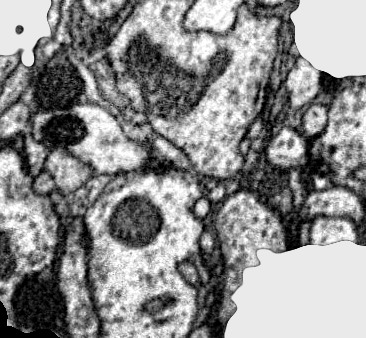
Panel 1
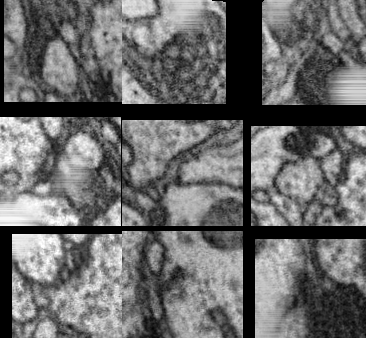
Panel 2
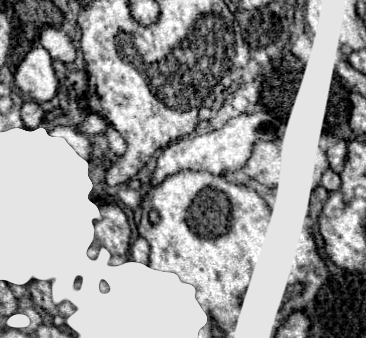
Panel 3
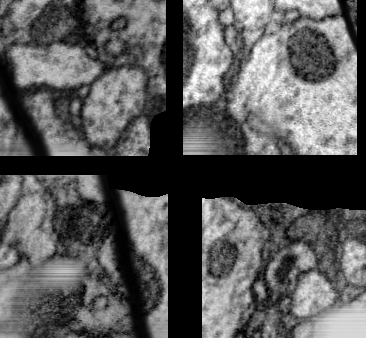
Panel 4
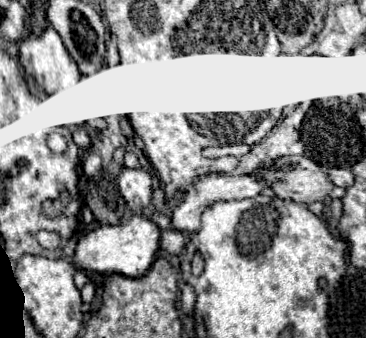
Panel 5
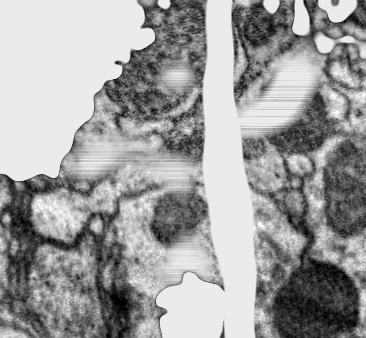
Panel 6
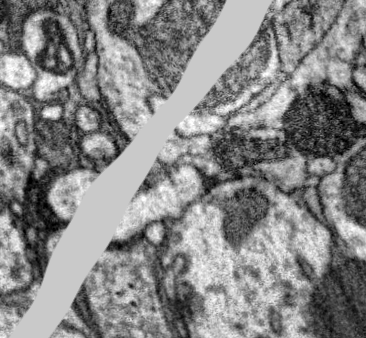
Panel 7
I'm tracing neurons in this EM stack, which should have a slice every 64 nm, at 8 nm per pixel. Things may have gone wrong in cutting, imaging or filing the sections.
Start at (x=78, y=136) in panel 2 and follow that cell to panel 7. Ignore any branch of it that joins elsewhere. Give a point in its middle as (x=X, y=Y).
(x=97, y=146)

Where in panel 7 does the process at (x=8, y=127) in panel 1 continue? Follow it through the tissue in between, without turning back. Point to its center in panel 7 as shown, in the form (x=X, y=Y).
(x=362, y=111)

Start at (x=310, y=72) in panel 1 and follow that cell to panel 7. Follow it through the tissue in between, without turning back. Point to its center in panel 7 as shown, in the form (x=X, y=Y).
(x=15, y=72)

